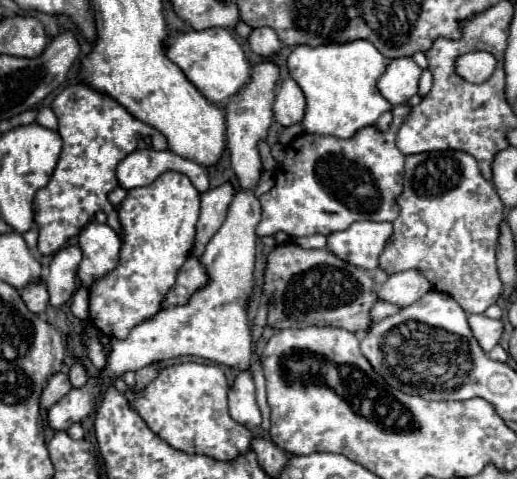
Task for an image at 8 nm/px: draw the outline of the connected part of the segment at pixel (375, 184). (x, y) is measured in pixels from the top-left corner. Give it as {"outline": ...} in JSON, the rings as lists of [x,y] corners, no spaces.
{"outline":[[[398,105],[392,109],[394,119],[388,131],[380,131],[374,125],[368,129],[360,129],[350,139],[338,139],[328,135],[310,135],[304,133],[296,137],[286,147],[286,159],[276,171],[274,187],[260,197],[262,203],[262,221],[256,227],[258,237],[276,235],[284,231],[288,237],[304,237],[304,235],[330,235],[336,231],[348,229],[348,225],[356,221],[394,221],[398,217],[396,197],[402,191],[402,175],[404,175],[404,153],[396,147],[394,139],[400,129],[400,123],[408,115],[408,105]]]}

